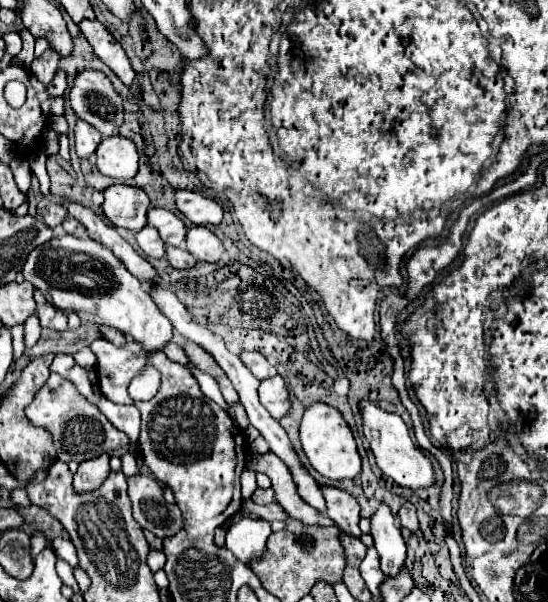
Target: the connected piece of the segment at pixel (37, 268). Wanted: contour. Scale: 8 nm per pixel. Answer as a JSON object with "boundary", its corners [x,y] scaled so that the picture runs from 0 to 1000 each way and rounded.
{"boundary":[[[133,390],[97,394],[71,414],[57,417],[42,440],[42,457],[82,490],[97,510],[119,520],[133,517],[148,527],[148,533],[210,543],[261,570],[268,583],[294,580],[316,556],[308,530],[294,523],[265,473],[239,457],[199,414],[170,397],[141,397]]]}

